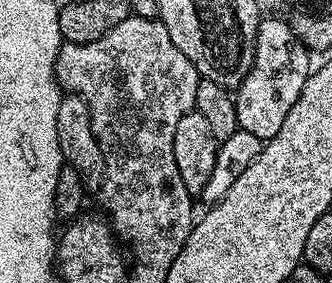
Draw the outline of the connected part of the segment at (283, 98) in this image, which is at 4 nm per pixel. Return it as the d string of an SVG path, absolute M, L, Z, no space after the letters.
M284 17L261 18L252 68L246 73L242 85L234 91L239 130L254 133L254 137L265 141L273 139L278 129L282 129L310 74L308 48L293 31L291 22L280 18Z

